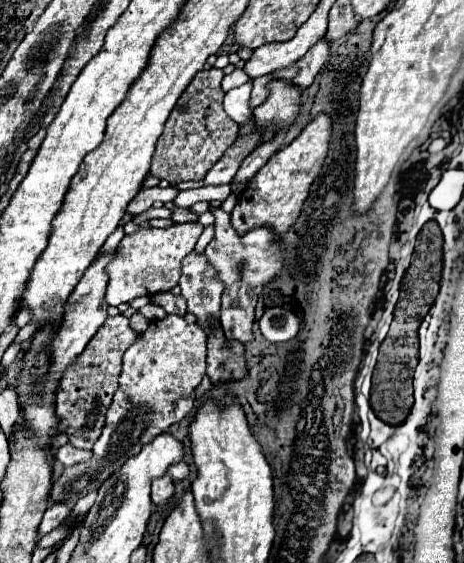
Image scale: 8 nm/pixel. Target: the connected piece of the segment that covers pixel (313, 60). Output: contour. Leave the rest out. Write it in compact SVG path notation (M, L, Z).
M323 36L321 40L317 40L303 58L299 58L297 62L293 62L291 66L287 68L281 68L281 70L275 70L271 72L273 78L283 78L291 84L297 84L299 88L309 88L313 78L317 76L317 72L321 70L321 66L325 64L329 56L329 40Z

